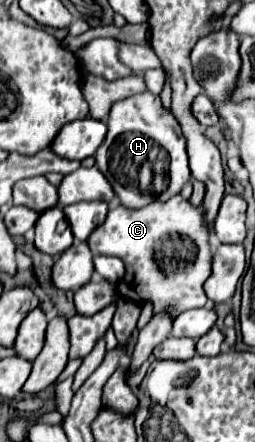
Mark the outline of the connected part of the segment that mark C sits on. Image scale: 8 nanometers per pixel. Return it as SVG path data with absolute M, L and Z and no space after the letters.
M180 194L166 202L150 202L150 206L138 210L128 210L122 204L110 208L106 222L90 234L90 250L92 254L122 258L126 276L116 286L118 294L138 304L152 300L154 314L172 308L172 314L178 316L208 302L202 284L212 266L210 228L204 226L200 208L194 208Z

